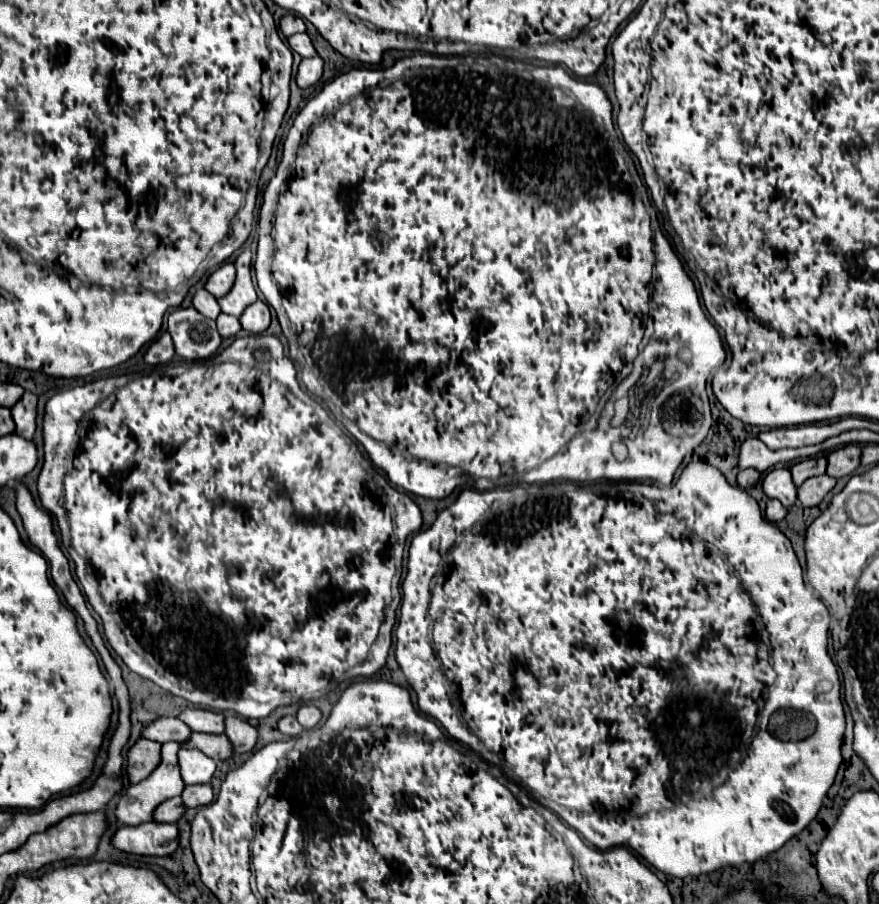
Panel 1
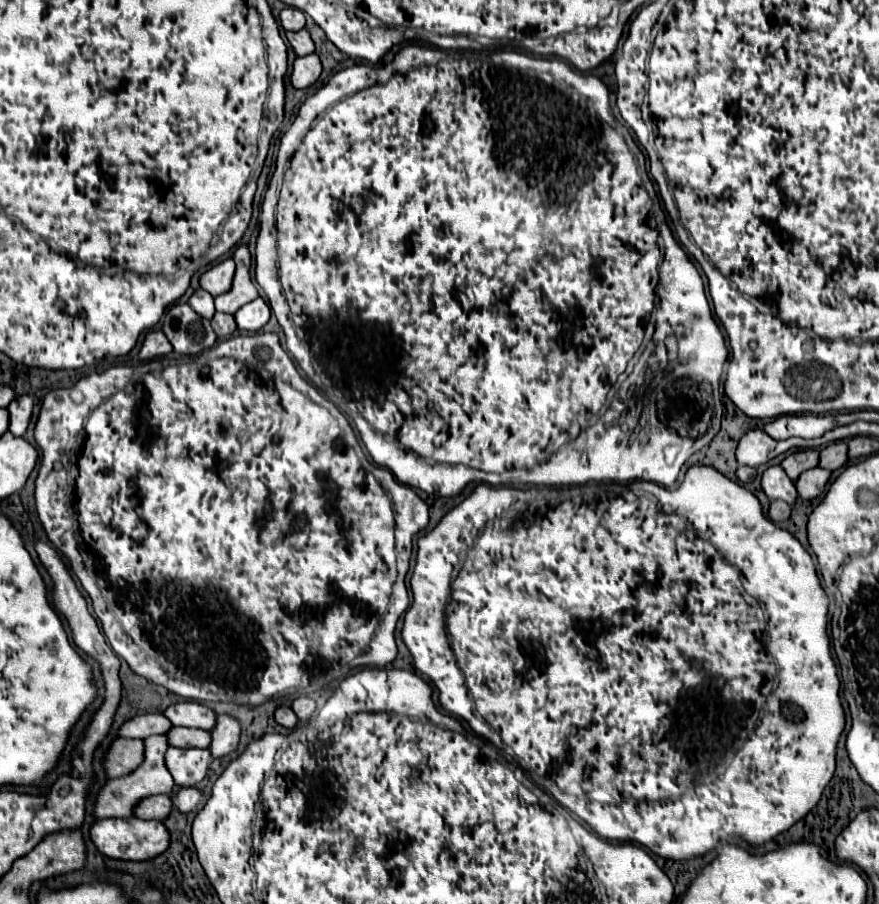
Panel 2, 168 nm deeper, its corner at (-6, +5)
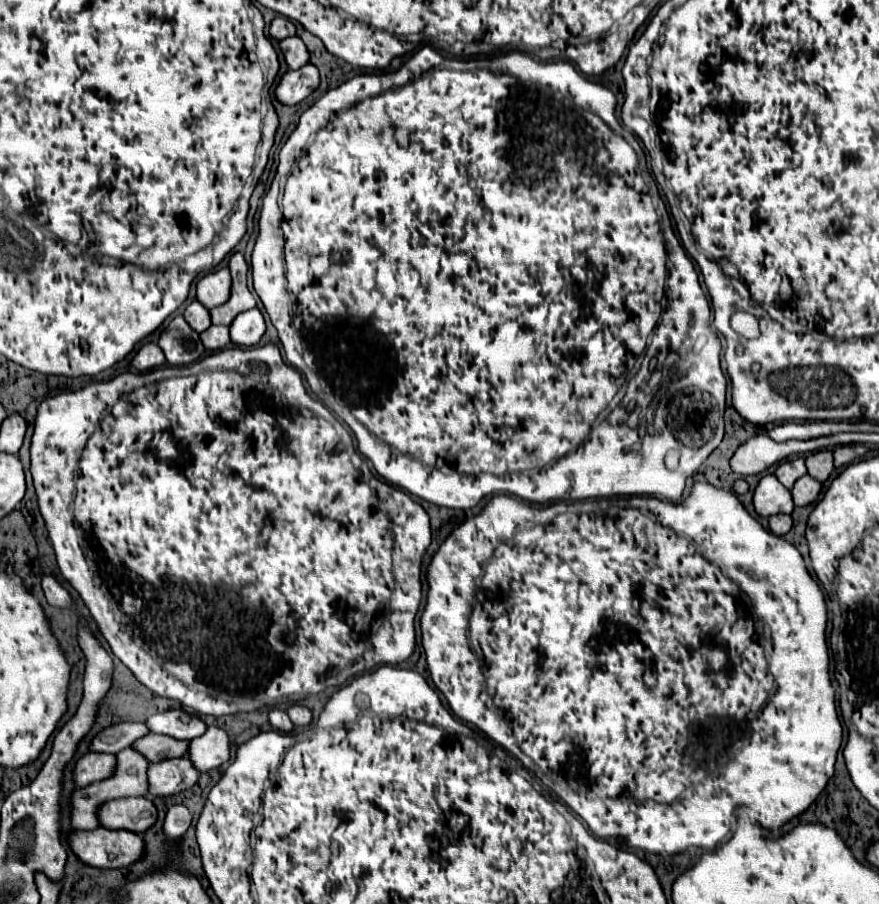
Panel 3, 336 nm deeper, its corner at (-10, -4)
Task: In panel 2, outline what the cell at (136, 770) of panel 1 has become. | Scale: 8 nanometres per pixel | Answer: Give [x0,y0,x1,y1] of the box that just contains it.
[104,738,144,778]

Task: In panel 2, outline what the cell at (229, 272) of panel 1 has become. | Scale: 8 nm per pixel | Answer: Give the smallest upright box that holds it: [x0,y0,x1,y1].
[200,258,236,296]

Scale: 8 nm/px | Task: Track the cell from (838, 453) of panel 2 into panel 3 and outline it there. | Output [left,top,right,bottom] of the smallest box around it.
[806,451,834,483]

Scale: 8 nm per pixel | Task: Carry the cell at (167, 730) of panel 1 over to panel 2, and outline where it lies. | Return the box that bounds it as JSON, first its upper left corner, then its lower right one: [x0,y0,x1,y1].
[120,714,172,738]

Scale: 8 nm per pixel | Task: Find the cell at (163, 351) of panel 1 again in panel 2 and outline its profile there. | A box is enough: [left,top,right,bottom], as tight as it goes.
[140,330,172,360]

